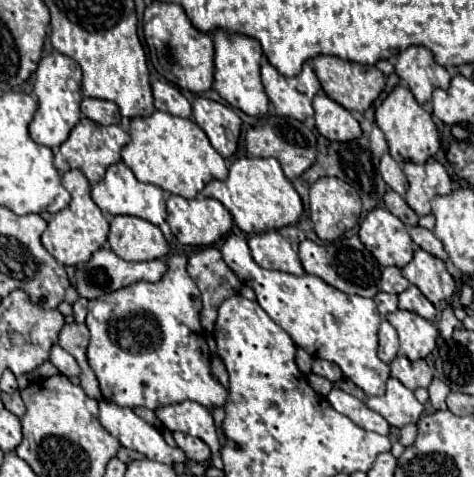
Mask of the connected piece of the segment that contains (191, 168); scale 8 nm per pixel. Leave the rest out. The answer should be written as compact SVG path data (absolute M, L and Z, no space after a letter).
M154 111L146 119L130 121L130 137L130 143L122 149L122 161L142 183L152 183L168 193L194 199L208 181L224 181L228 175L224 157L210 145L206 133L190 119Z

